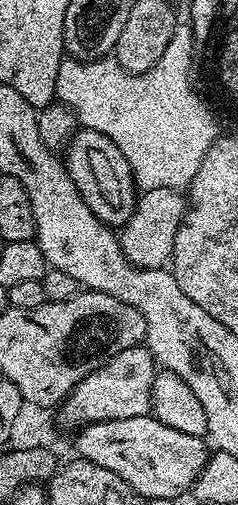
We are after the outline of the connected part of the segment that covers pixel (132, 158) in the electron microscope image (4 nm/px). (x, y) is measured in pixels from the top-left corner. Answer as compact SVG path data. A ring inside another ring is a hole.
M180 24L170 44L166 44L166 52L162 52L158 64L141 74L127 74L112 56L93 62L80 62L68 56L58 68L56 98L76 115L77 123L83 129L102 132L114 140L114 144L118 144L118 152L126 156L126 164L130 164L132 178L141 191L150 188L183 191L194 180L206 152L218 137L216 122L207 104L196 95L192 87L192 52L192 28L188 24Z

